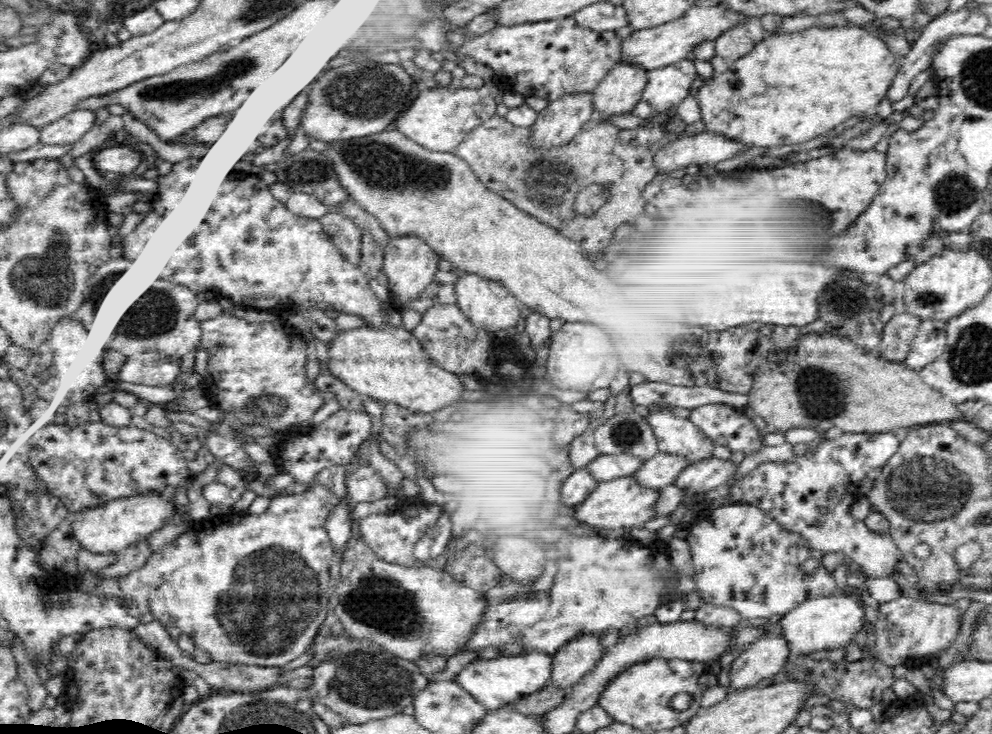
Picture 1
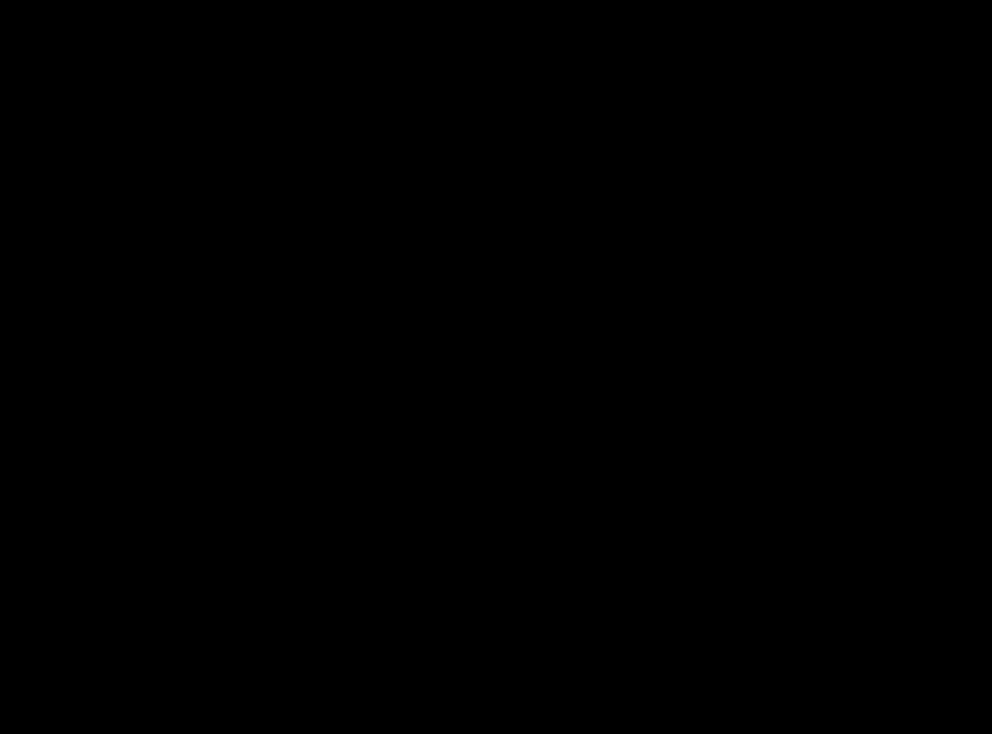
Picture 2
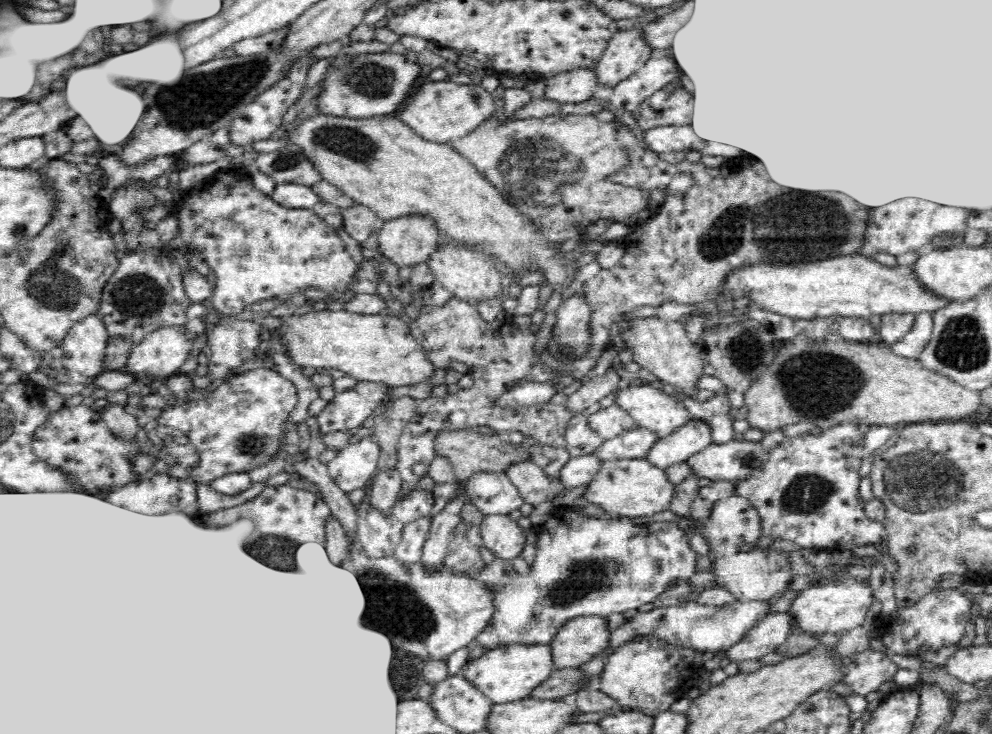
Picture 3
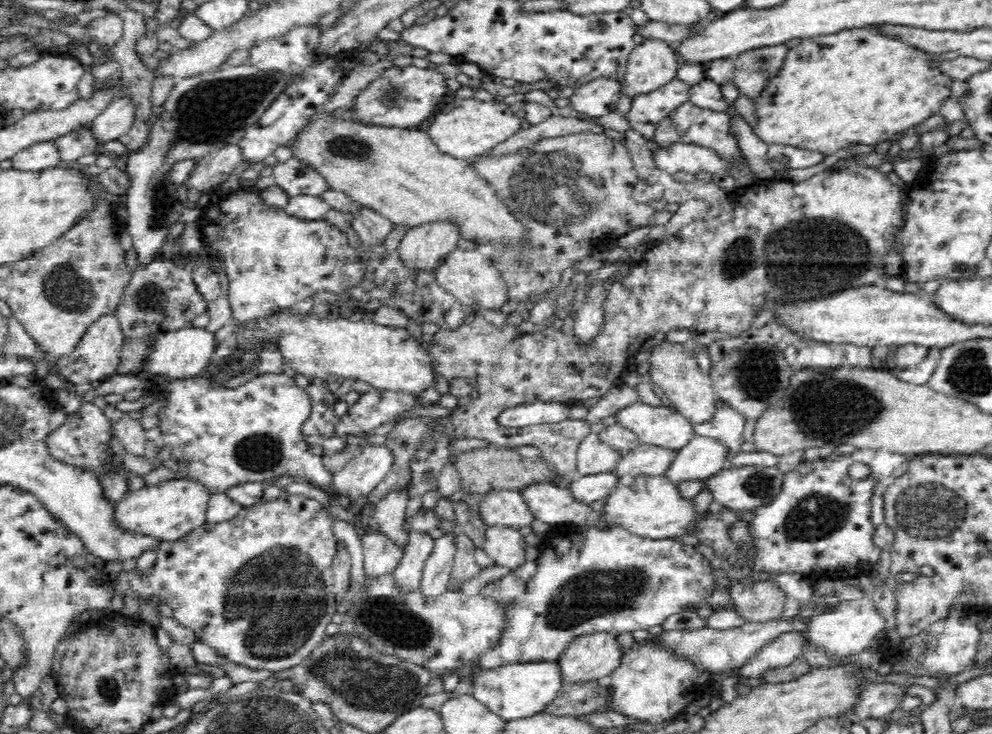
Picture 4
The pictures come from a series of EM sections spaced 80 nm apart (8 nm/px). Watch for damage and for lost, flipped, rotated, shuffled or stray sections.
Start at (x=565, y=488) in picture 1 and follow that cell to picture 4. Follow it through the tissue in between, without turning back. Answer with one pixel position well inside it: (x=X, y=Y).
(x=597, y=487)

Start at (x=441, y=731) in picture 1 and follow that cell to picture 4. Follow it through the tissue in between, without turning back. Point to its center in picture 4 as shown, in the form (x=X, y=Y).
(x=468, y=720)

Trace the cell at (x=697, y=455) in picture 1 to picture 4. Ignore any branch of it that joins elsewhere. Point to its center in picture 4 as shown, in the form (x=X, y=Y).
(x=659, y=426)

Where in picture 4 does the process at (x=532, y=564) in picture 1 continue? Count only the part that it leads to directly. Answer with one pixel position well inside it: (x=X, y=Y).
(x=504, y=544)

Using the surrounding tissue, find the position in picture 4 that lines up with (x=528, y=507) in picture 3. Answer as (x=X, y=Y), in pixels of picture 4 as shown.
(x=534, y=525)

